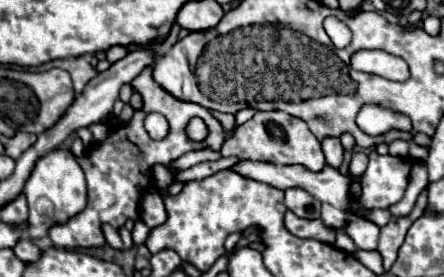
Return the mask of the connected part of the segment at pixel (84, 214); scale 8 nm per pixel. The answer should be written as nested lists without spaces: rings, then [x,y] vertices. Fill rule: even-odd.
[[[145,67],[131,81],[131,85],[143,97],[143,107],[135,111],[133,119],[127,125],[115,127],[103,143],[99,143],[91,149],[89,155],[77,157],[77,163],[81,165],[83,173],[87,173],[87,191],[89,191],[87,207],[79,215],[71,217],[67,223],[63,223],[63,225],[57,223],[49,229],[49,239],[53,241],[55,247],[65,247],[65,249],[85,247],[87,249],[87,247],[107,245],[107,241],[103,237],[103,229],[101,229],[103,223],[111,223],[115,229],[121,229],[127,219],[141,221],[141,195],[153,181],[153,167],[157,163],[169,167],[175,159],[179,159],[181,155],[185,155],[189,151],[199,151],[199,149],[221,151],[221,147],[225,143],[221,123],[205,107],[201,107],[197,103],[181,101],[181,99],[173,97],[171,93],[167,93],[161,85],[157,85],[153,79],[153,67]],[[151,111],[159,111],[169,121],[171,133],[163,141],[149,139],[149,135],[143,127],[143,121]],[[191,117],[201,117],[209,125],[209,139],[205,139],[203,143],[191,143],[185,135],[185,125],[189,123]]]

